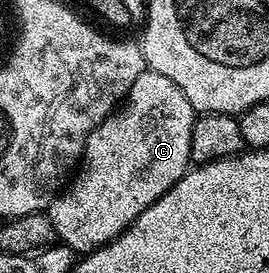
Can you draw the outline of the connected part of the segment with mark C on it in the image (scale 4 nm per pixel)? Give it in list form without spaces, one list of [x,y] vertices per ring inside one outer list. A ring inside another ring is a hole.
[[[151,71],[138,75],[122,107],[88,136],[84,156],[70,184],[57,193],[46,210],[57,238],[83,255],[126,231],[148,205],[166,195],[188,172],[193,120],[192,105],[166,75]]]

